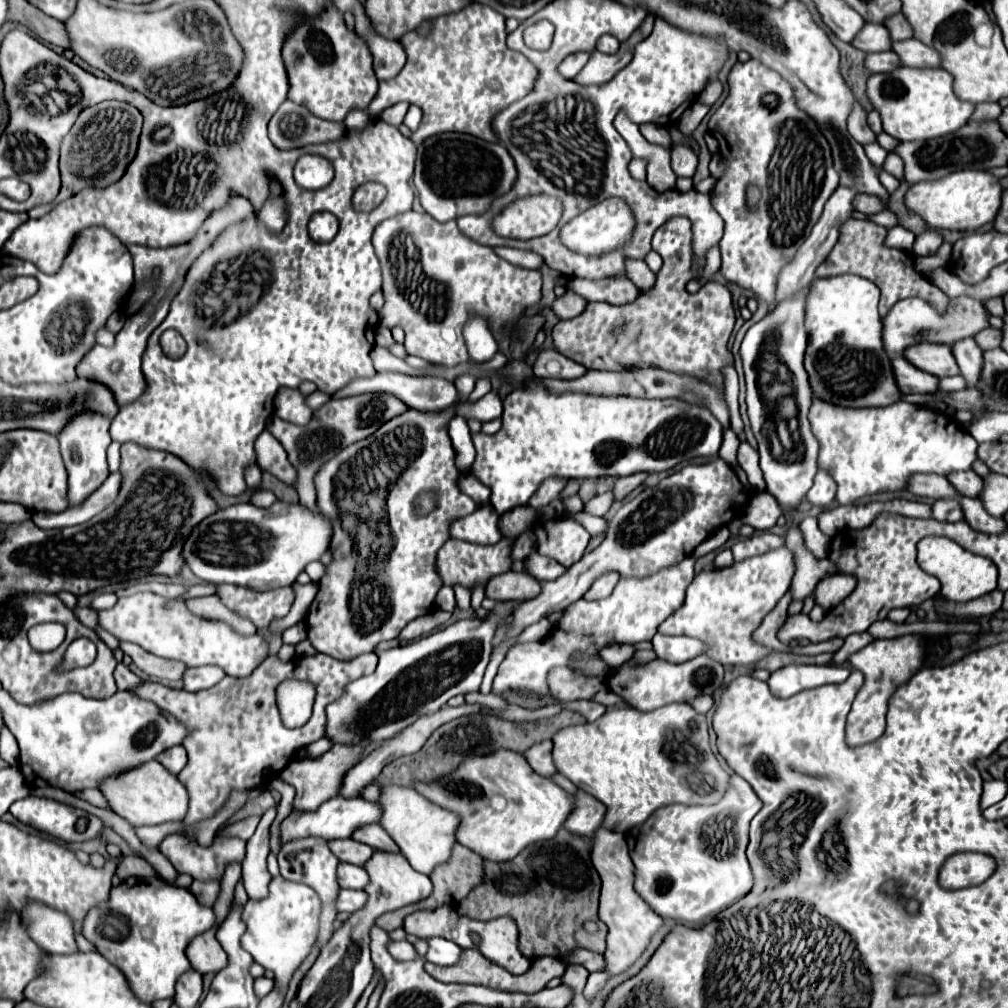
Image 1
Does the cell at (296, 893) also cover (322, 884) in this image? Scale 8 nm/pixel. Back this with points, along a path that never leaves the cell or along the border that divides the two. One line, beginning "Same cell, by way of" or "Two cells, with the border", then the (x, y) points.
Two cells, with the border (280, 875), (287, 880), (291, 880), (291, 882), (310, 886), (319, 895), (322, 902), (322, 911), (320, 911), (318, 928)

